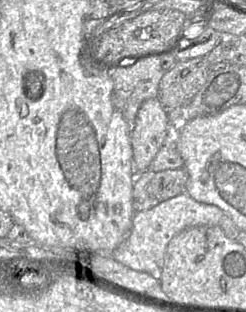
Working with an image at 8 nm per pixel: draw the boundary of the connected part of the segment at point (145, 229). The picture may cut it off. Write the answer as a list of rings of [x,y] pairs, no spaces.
[[[183,192],[150,209],[135,212],[129,234],[111,253],[111,256],[133,270],[150,273],[153,276],[158,276],[159,279],[170,240],[181,231],[191,227],[220,226],[223,214],[224,212],[219,207],[200,203]]]

